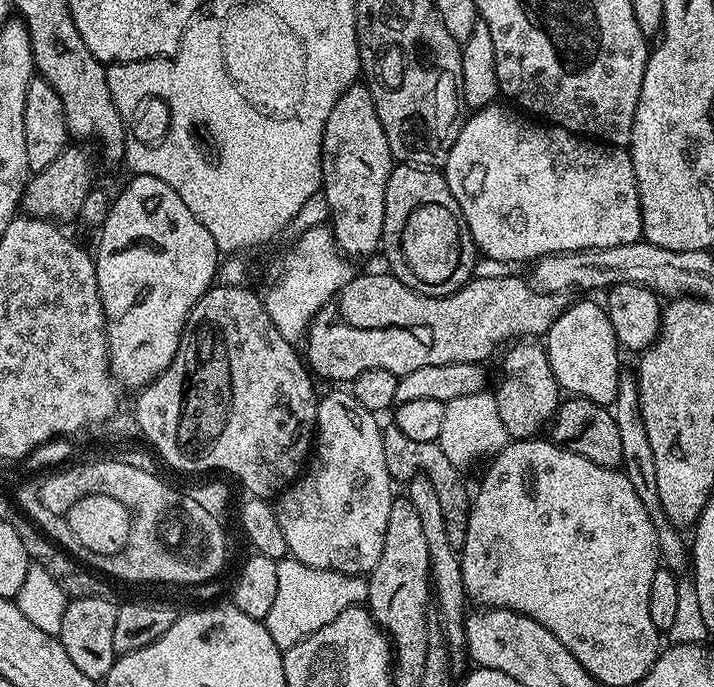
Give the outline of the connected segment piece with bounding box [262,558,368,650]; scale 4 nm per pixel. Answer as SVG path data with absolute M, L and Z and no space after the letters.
M291 558L277 560L276 565L278 591L274 594L274 606L270 606L270 614L266 614L262 623L281 650L302 642L310 634L322 630L322 626L330 626L330 622L347 608L359 608L368 603L368 581L363 575L318 570Z

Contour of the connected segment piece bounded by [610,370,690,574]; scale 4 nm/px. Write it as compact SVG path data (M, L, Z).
M621 371L620 377L618 378L618 394L616 395L616 403L611 405L610 411L613 418L616 419L616 425L618 426L618 434L622 441L622 471L626 478L630 478L630 486L634 486L634 494L638 494L638 499L642 501L642 506L646 506L646 510L650 514L650 522L654 522L654 530L658 534L658 546L660 547L660 559L662 561L663 567L669 568L670 571L675 572L677 574L683 573L683 568L685 567L687 569L690 564L690 544L687 539L684 541L685 533L681 531L681 529L677 528L676 525L672 524L670 522L670 518L666 518L666 510L662 510L662 502L658 498L658 474L654 467L654 450L651 448L650 438L646 434L646 422L642 422L642 414L640 413L640 381L635 371Z

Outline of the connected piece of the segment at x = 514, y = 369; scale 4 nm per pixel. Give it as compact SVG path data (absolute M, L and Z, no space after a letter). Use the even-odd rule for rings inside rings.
M521 338L509 343L503 352L504 361L500 368L504 371L504 377L500 385L494 388L498 414L512 440L531 440L551 425L552 417L562 403L562 389L554 378L554 370L550 370L548 349L543 343L532 338Z

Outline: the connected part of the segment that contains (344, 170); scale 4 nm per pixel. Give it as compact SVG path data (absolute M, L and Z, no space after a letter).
M367 83L349 86L334 102L322 134L322 191L329 203L330 229L344 256L368 256L381 247L386 182L394 167L390 142L382 130Z

